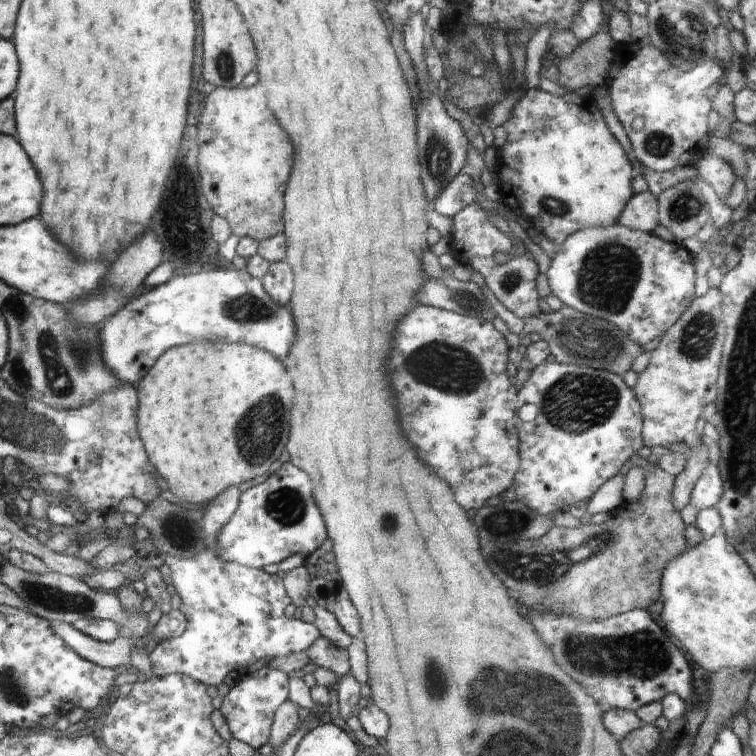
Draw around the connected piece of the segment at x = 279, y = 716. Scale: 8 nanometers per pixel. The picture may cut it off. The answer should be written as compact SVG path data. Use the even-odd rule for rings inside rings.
M287 699L273 715L273 724L270 728L269 742L273 745L274 752L284 745L284 742L293 735L299 723L299 707Z

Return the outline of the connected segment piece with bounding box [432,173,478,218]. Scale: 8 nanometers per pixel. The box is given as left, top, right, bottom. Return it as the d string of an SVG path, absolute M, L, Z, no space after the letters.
M459 173L432 204L432 210L453 218L460 210L475 204L477 200L478 194L474 189L473 179L466 174Z

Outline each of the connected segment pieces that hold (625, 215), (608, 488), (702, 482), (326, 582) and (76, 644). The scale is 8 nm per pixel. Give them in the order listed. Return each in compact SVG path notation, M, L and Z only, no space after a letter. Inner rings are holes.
M650 190L639 194L634 193L617 222L621 226L636 231L653 233L659 225L658 200Z
M617 473L601 488L598 488L598 491L594 492L593 496L587 502L587 519L600 512L610 516L619 507L622 507L624 502L620 501L620 498L624 486L625 480L622 474Z
M708 462L691 491L689 505L700 510L715 507L724 493L719 468Z
M327 538L324 543L314 552L306 557L305 568L311 576L309 593L316 600L316 605L328 610L338 622L338 625L350 637L359 637L361 635L361 625L355 607L350 601L349 595L343 586L342 576L339 574L336 555L333 550L333 542Z
M43 618L47 620L47 624L51 630L71 649L78 654L82 659L94 662L102 667L109 667L115 669L117 666L124 666L129 664L129 657L131 656L131 648L136 641L118 636L113 642L104 643L93 640L86 634L75 630L70 623L64 623L55 619Z

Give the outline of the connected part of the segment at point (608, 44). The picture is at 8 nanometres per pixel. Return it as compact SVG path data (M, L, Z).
M602 27L590 39L582 41L567 58L558 62L557 83L571 91L606 85L615 47L611 34Z

